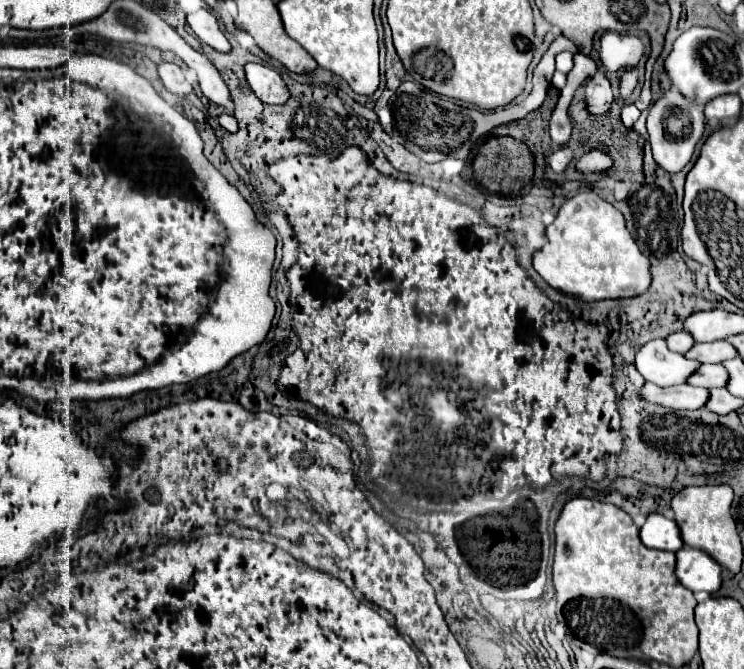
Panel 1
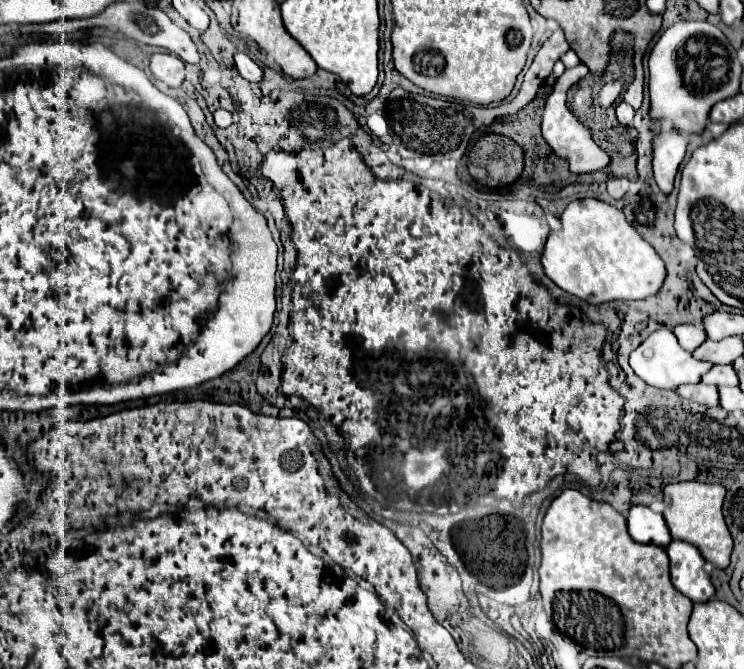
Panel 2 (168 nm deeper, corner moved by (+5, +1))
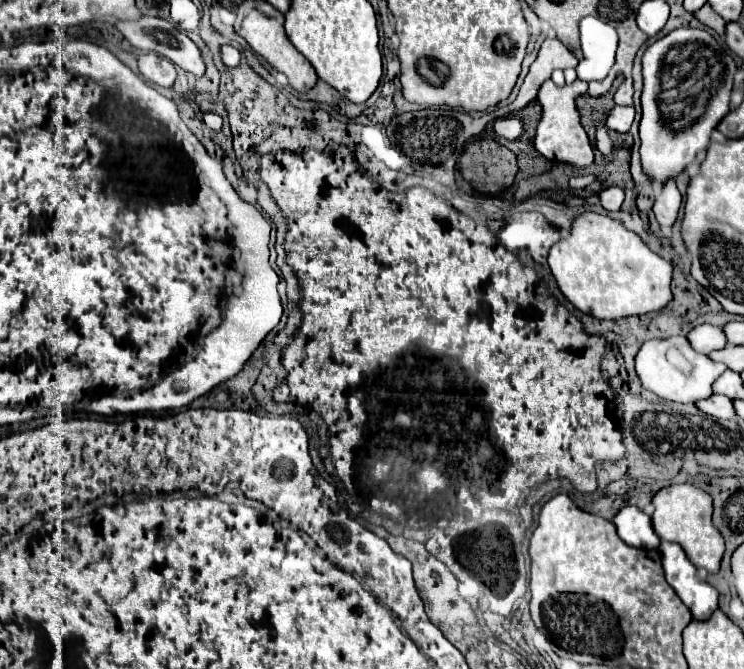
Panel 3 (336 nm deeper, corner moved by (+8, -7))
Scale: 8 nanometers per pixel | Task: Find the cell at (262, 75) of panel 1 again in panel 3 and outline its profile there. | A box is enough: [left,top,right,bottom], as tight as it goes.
[221,46,241,68]

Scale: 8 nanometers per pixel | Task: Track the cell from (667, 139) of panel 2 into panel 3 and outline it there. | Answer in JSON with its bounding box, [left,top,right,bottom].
[653,182,681,228]

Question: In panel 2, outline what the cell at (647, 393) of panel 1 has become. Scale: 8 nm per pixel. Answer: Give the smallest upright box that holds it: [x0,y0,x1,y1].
[676,384,720,406]

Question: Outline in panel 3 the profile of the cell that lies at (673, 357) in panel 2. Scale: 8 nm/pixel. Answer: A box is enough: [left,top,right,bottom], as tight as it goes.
[635,336,727,404]

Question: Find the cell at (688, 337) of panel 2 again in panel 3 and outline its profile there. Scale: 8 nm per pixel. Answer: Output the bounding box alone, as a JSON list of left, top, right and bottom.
[687,324,727,354]

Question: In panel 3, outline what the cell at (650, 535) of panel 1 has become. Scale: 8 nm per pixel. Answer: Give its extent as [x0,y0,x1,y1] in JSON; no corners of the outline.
[613,506,659,550]

